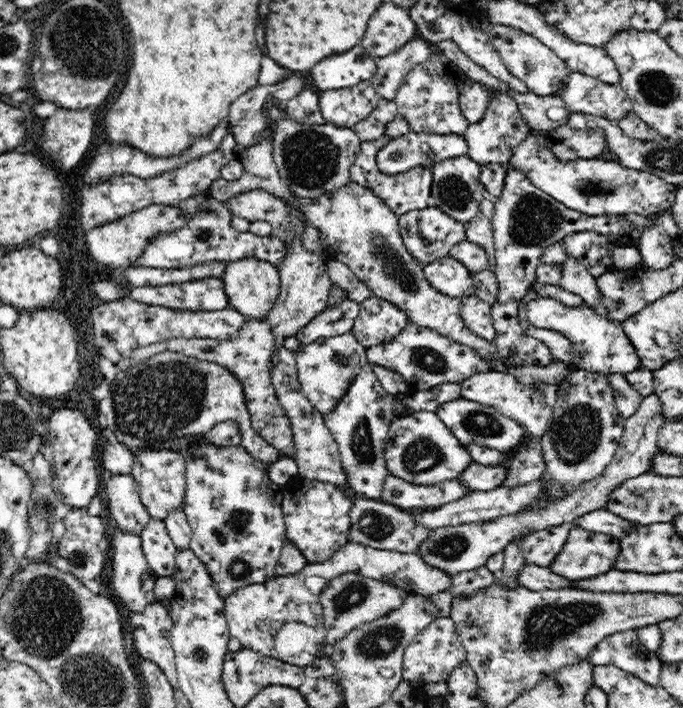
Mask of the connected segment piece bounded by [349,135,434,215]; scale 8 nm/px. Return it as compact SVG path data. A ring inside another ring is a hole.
M385 135L378 138L378 140L361 142L361 148L349 171L351 181L366 189L370 189L397 215L404 215L405 212L428 207L426 202L431 196L434 180L431 168L417 167L398 175L386 175L381 170L378 170L377 152L384 148L386 144L390 144L390 140L392 138Z

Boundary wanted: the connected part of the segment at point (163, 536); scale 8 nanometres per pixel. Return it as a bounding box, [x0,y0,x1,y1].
[140,518,177,577]

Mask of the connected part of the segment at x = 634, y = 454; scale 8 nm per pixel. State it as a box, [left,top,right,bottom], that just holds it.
[414,392,666,576]

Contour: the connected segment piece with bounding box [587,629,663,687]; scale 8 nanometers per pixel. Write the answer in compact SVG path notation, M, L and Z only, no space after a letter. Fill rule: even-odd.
M636 629L618 632L614 635L608 636L593 649L587 660L594 666L617 666L624 670L624 672L637 676L642 682L648 684L648 686L659 686L663 662L659 660L659 656L656 653L648 651L648 648L646 648L646 646L639 640Z

